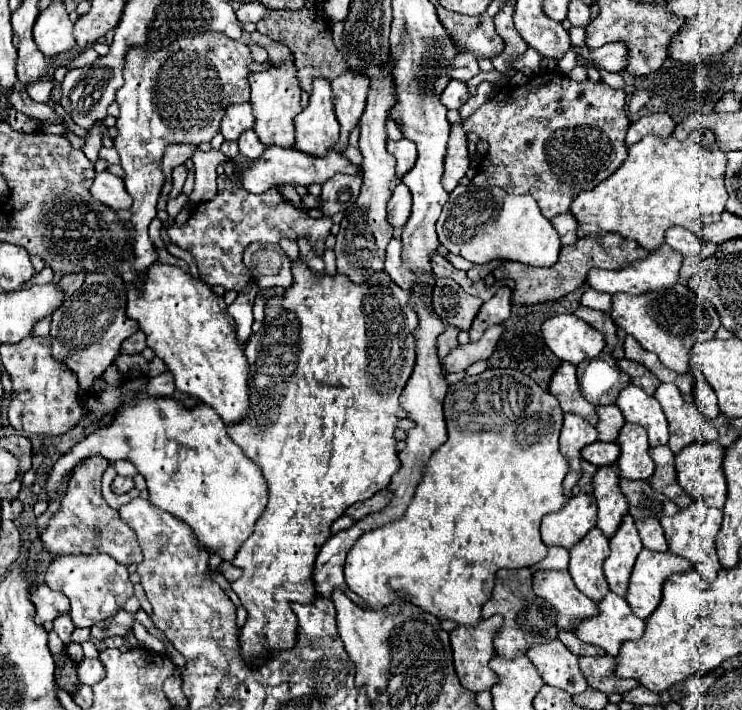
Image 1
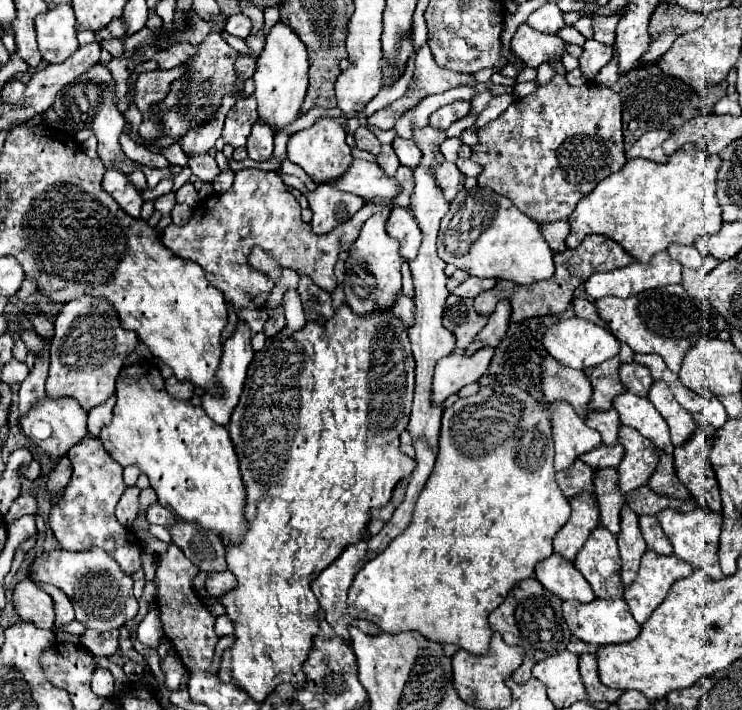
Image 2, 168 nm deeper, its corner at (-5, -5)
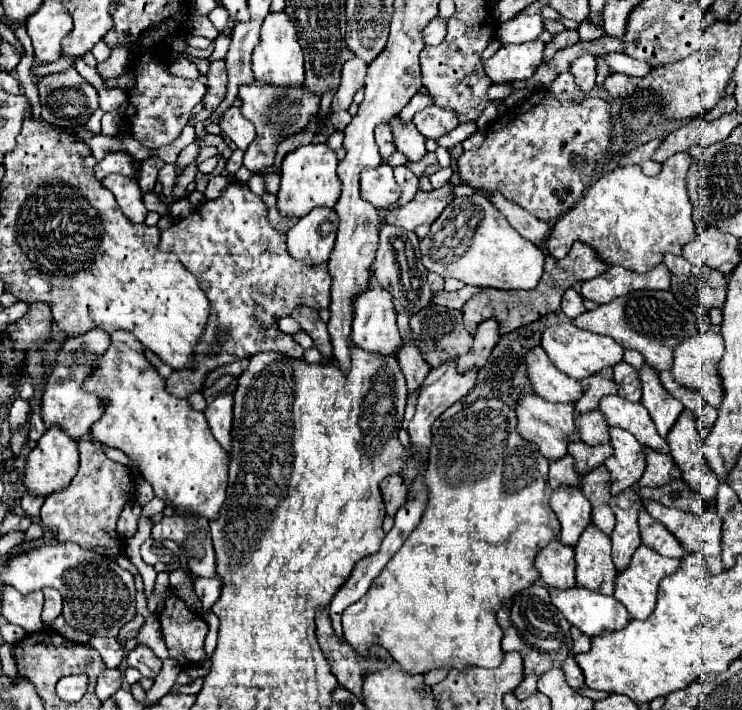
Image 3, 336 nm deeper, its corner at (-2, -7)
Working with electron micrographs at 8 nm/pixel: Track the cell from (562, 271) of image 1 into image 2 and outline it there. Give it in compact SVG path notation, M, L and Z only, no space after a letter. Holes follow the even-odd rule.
M585 236L583 242L575 248L575 250L565 250L555 254L555 274L549 280L541 280L529 286L521 286L521 284L513 284L509 280L497 280L497 286L481 292L475 300L473 306L479 314L489 316L495 310L495 304L499 300L509 300L511 304L511 322L521 322L533 316L547 316L547 314L559 314L565 312L573 300L573 292L579 284L583 284L591 274L595 274L599 268L603 268L603 264L609 262L609 270L627 266L633 262L633 258L613 240L605 238L605 236Z

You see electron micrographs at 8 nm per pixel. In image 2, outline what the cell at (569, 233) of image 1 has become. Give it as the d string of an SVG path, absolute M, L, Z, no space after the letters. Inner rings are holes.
M567 220L541 224L541 234L543 234L543 238L547 240L547 244L551 246L553 252L563 252L567 248L565 238L569 234L569 224L567 224Z

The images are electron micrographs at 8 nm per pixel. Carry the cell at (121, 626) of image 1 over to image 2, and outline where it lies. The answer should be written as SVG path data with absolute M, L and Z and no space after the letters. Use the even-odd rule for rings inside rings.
M85 630L81 636L81 644L93 654L93 656L103 656L109 658L117 652L119 648L119 630L109 630L109 632L97 632L97 630Z

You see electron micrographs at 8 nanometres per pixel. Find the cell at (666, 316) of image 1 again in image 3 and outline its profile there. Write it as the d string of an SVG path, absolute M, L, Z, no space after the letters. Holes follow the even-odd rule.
M640 290L640 292L630 292L626 296L618 296L610 304L598 306L596 310L584 312L572 322L578 328L614 338L622 348L638 350L644 356L646 364L652 366L654 370L670 370L674 362L672 360L674 348L682 340L698 334L698 320L700 320L698 314L684 308L670 290L666 292Z

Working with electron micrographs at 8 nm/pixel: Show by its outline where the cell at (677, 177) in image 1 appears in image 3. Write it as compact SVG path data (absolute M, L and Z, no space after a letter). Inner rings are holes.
M674 154L662 164L662 172L658 176L646 176L638 166L620 166L610 174L602 176L596 184L592 184L582 200L570 208L554 226L548 236L546 250L554 258L564 258L576 240L590 244L596 254L608 262L610 266L626 266L636 272L648 272L654 264L660 264L666 252L682 254L682 246L696 238L696 226L692 220L692 202L686 188L686 172L694 158L684 154Z

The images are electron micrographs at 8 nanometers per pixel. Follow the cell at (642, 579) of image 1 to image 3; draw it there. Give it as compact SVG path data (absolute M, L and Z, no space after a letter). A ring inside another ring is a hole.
M640 546L634 556L632 556L632 562L630 566L618 574L616 578L616 590L614 590L614 596L626 606L626 610L630 612L632 618L636 620L646 620L652 612L654 612L654 606L656 606L656 592L658 592L658 586L660 586L660 580L664 576L670 576L672 572L676 572L680 568L680 560L678 558L666 558L658 552L654 552L652 548L648 546Z

